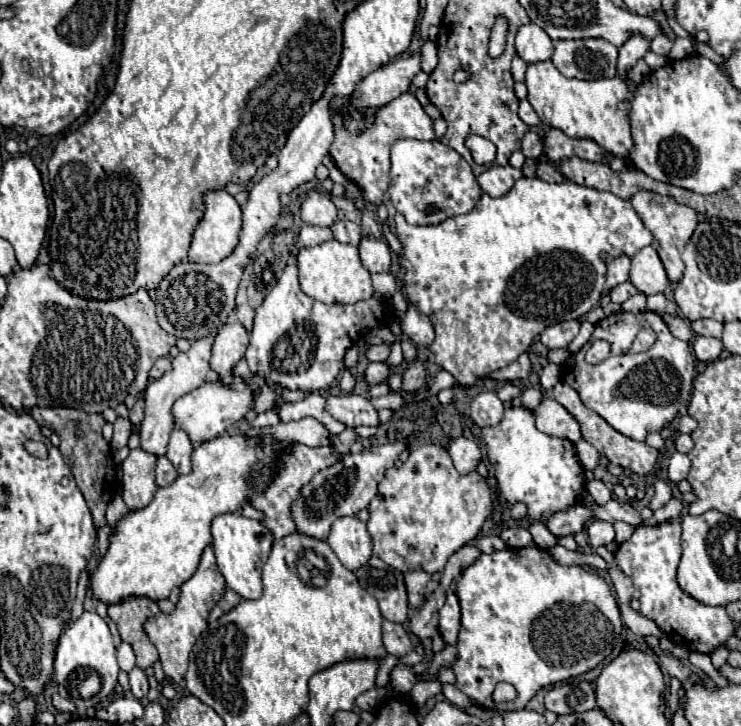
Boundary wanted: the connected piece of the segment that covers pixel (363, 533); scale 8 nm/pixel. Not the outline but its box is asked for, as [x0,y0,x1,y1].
[327,516,371,570]

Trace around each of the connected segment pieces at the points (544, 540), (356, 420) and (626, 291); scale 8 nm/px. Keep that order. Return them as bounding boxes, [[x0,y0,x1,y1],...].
[[527,522,557,550],[327,394,379,426],[609,282,637,304]]

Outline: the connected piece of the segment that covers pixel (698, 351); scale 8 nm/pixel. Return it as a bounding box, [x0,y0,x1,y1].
[693,336,723,362]

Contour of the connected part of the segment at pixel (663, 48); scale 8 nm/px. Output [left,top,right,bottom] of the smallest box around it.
[651,34,673,56]

